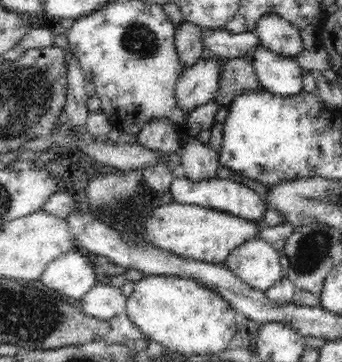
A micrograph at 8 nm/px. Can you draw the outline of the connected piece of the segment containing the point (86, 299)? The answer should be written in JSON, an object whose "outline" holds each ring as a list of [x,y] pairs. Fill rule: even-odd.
{"outline":[[[99,280],[94,288],[80,299],[84,314],[109,321],[110,318],[124,312],[127,297],[121,290]]]}

